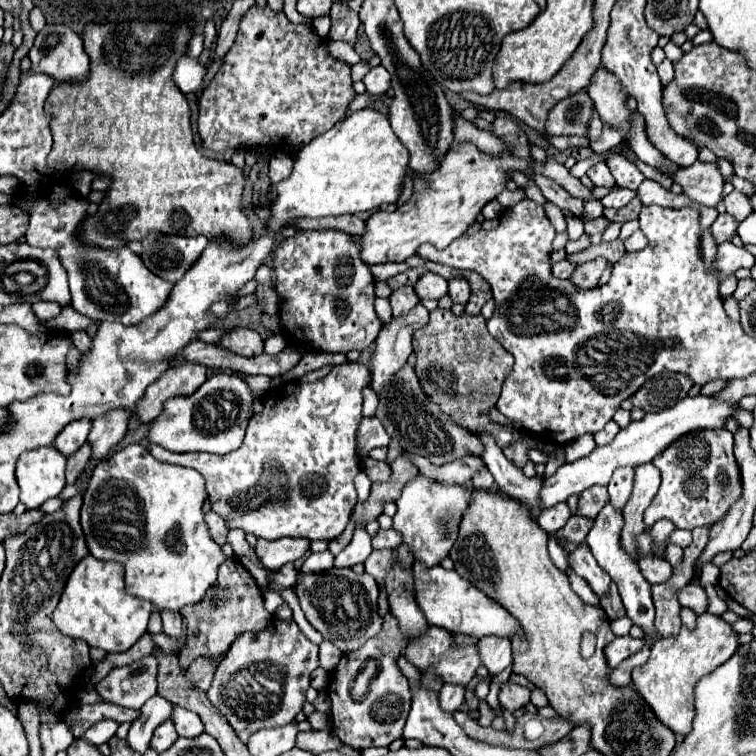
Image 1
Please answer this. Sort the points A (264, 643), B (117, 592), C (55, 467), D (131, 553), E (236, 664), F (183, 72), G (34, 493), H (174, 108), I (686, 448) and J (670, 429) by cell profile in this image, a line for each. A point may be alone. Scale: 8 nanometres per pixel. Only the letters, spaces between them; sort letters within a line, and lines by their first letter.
A E
B
C G
D
F
H
I
J

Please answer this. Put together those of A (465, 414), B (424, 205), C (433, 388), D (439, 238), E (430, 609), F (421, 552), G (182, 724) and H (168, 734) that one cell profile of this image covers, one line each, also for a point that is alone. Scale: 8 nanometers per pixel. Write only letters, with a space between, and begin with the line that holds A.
A C
B D
E
F
G
H

